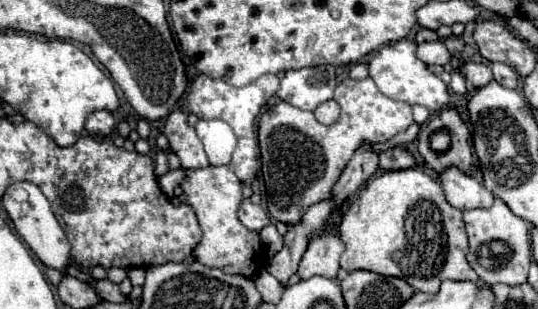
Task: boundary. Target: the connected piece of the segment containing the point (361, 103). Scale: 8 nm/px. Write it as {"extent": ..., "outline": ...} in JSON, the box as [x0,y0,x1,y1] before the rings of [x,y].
{"extent":[259,77,413,225],"outline":[[[371,77],[341,81],[335,89],[335,97],[341,107],[341,117],[333,125],[323,125],[311,111],[297,109],[285,101],[269,107],[259,119],[261,171],[269,215],[275,221],[287,225],[299,223],[309,205],[331,195],[333,185],[357,147],[363,143],[385,143],[413,123],[411,105],[385,97]]]}

